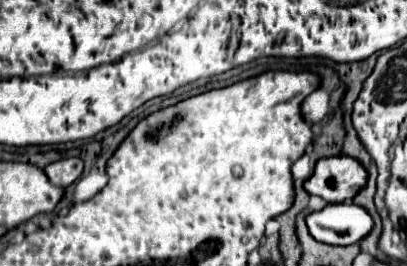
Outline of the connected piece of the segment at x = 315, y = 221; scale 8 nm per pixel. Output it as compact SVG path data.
M354 202L328 204L320 212L312 212L306 218L310 234L324 244L358 244L374 228L372 216Z

